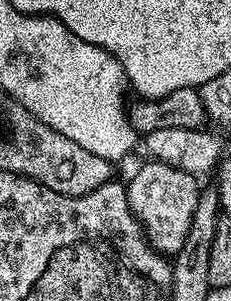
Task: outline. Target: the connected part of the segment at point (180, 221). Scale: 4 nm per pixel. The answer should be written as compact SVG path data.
M149 159L145 163L127 181L131 211L137 216L138 223L145 230L145 238L156 253L176 255L179 247L183 247L183 239L187 239L187 231L199 203L201 189L197 185L198 178L165 162Z

